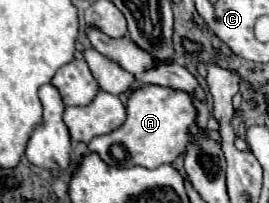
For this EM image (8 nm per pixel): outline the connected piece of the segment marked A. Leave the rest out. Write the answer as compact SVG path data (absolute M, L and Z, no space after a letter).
M145 85L131 89L125 107L127 107L125 123L107 135L91 139L89 143L89 151L99 153L99 157L107 165L119 167L141 165L147 169L155 169L163 163L173 163L179 155L185 153L187 143L193 139L189 129L197 125L199 115L189 93L161 85Z

